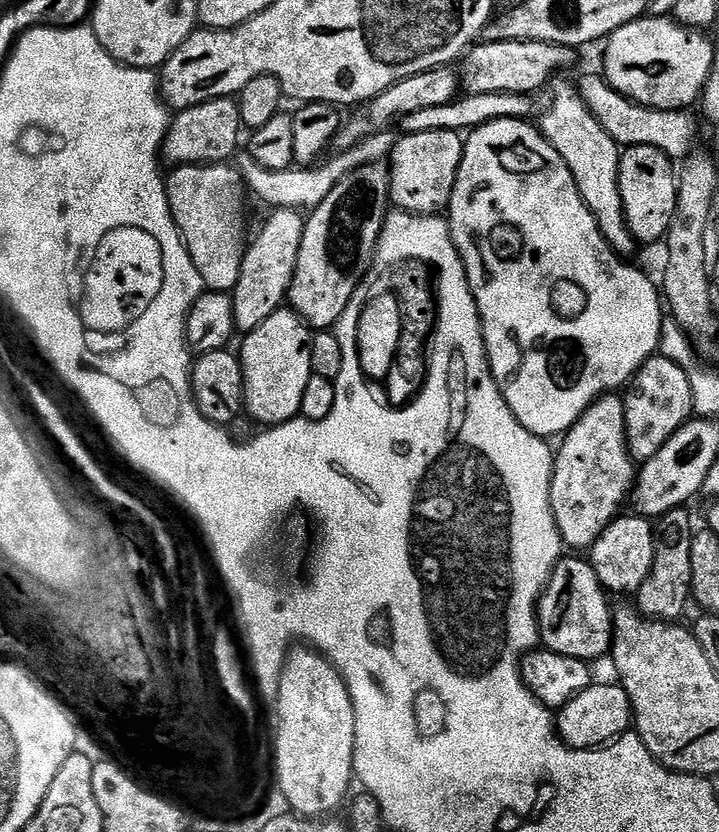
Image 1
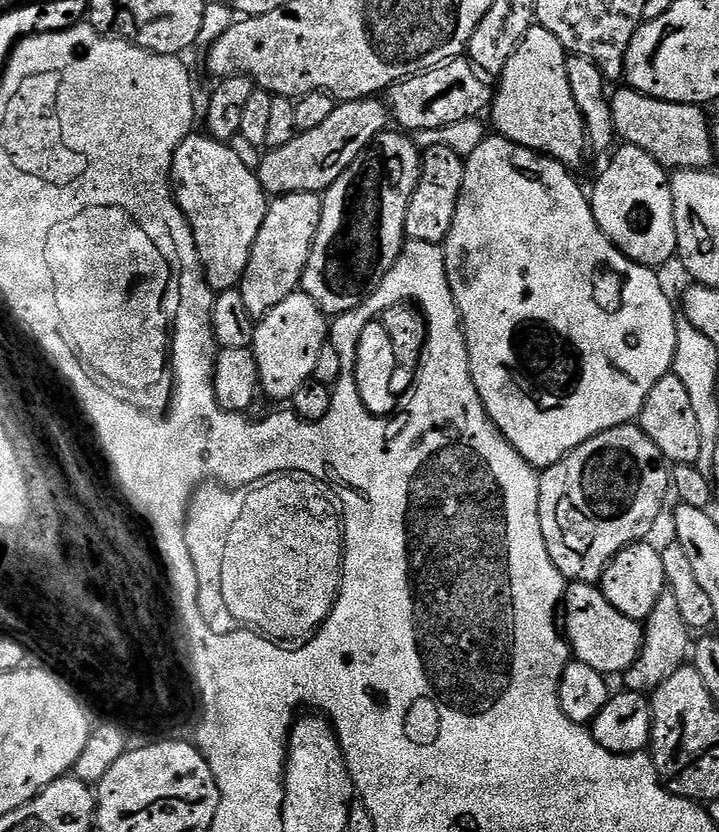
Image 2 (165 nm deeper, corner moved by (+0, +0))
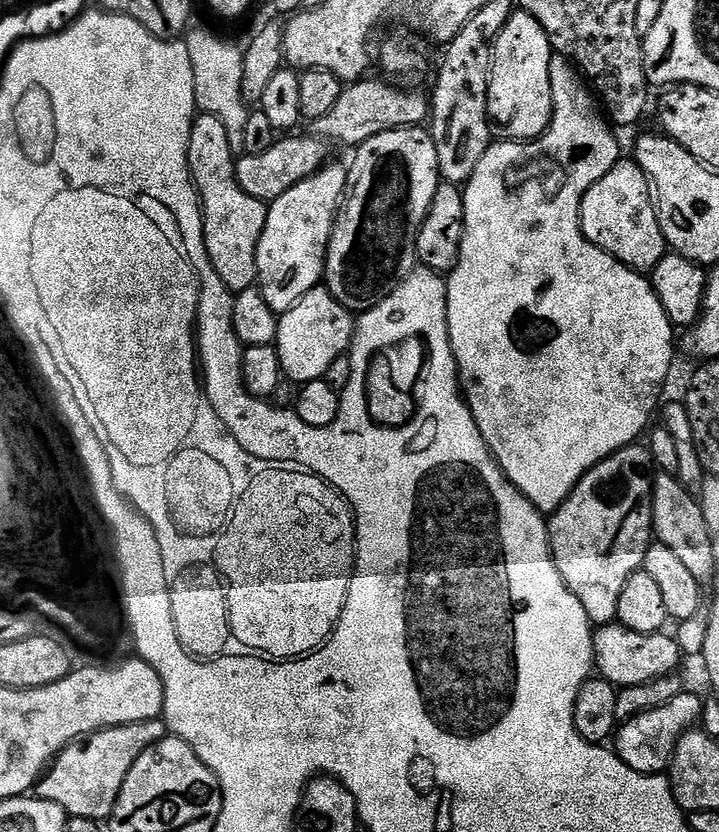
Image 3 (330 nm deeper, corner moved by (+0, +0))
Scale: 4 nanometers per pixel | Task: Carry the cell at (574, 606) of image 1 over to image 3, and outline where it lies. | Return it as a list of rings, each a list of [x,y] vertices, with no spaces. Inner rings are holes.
[[[618,622],[606,624],[595,629],[592,638],[594,668],[603,679],[615,684],[617,689],[633,688],[651,684],[663,676],[671,676],[677,671],[682,649],[675,635],[664,632],[651,632],[643,636],[629,628],[623,628]]]

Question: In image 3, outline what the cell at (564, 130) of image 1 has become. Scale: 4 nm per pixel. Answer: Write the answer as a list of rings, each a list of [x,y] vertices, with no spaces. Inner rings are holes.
[[[513,11],[492,49],[492,74],[488,82],[488,122],[497,141],[527,142],[543,136],[548,131],[553,110],[550,86],[550,62],[553,55],[553,46],[539,22],[529,12]]]

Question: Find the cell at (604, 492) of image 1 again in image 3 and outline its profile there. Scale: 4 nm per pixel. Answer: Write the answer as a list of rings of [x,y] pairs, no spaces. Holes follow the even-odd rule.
[[[643,443],[627,444],[602,462],[594,465],[577,482],[566,502],[557,512],[551,513],[548,525],[548,543],[552,545],[552,561],[558,566],[558,574],[566,582],[568,589],[582,602],[588,623],[593,626],[611,624],[618,614],[618,598],[622,598],[622,588],[635,572],[641,571],[646,558],[646,550],[654,542],[652,531],[652,481],[654,465],[652,453]]]

